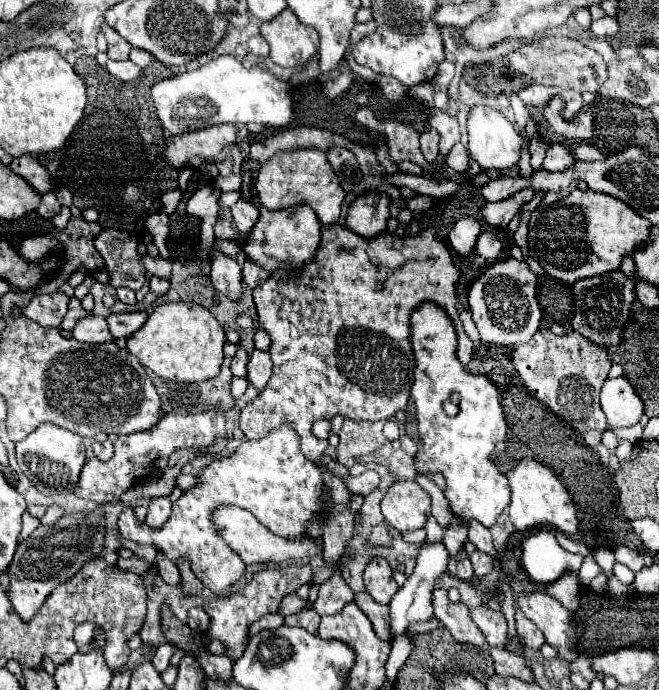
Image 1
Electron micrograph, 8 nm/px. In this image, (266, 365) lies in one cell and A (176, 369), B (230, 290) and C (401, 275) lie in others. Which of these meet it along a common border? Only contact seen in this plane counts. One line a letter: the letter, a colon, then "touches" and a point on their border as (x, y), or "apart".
A: apart
B: apart
C: touches (271, 374)

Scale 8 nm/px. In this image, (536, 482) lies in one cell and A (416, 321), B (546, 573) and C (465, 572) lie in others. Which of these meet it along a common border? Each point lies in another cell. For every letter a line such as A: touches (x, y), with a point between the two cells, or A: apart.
A: touches (510, 489)
B: touches (542, 526)
C: apart

